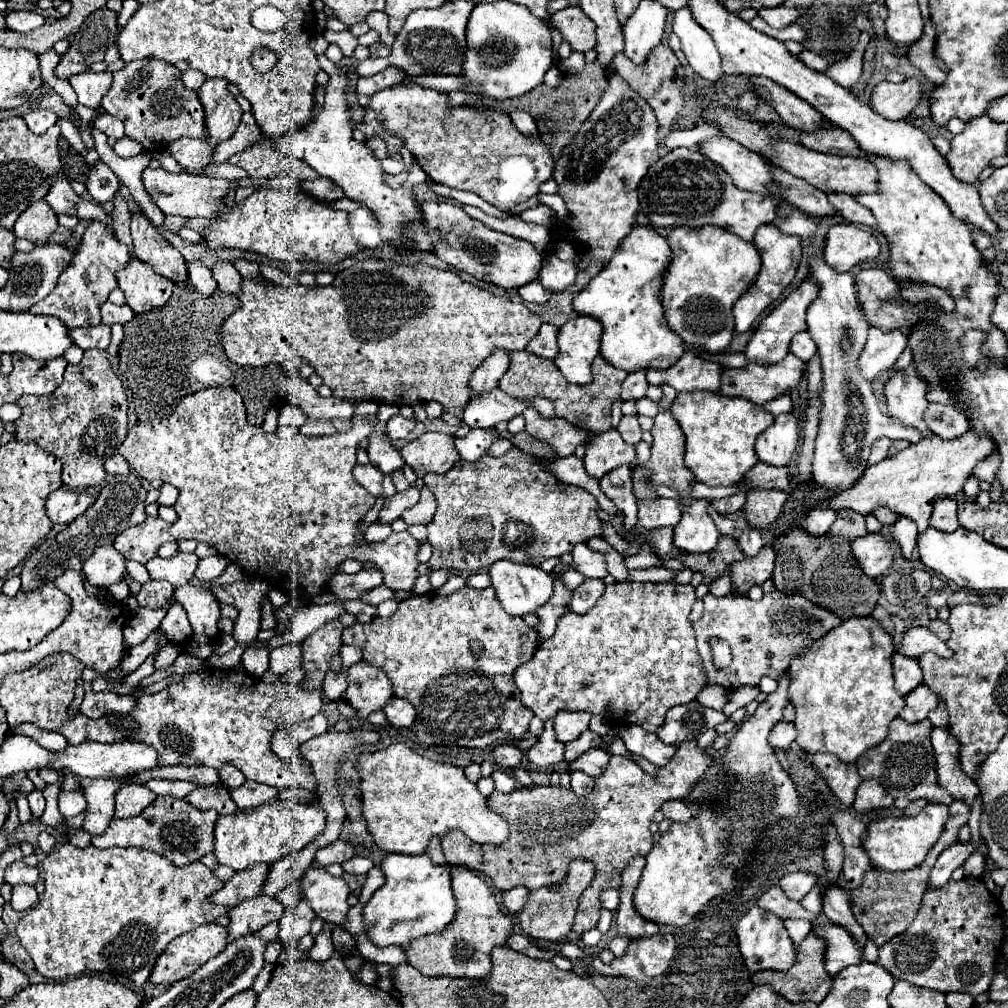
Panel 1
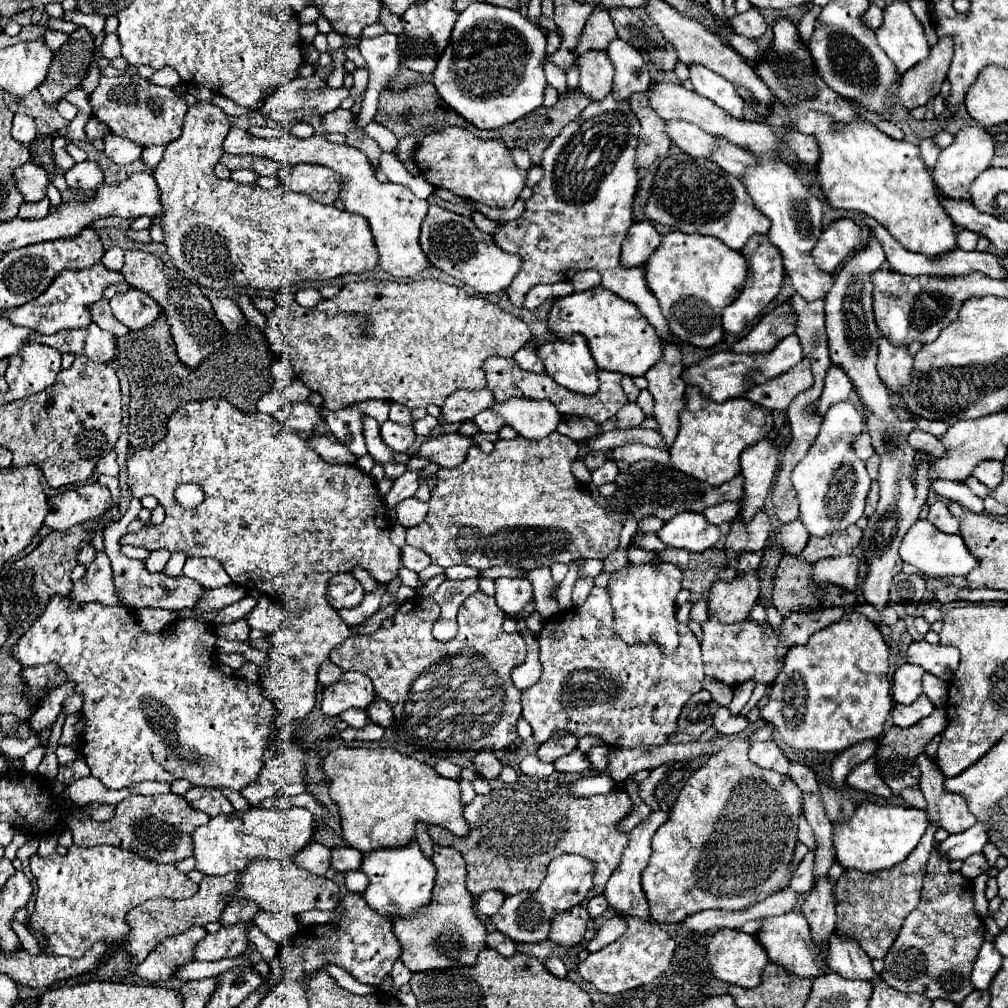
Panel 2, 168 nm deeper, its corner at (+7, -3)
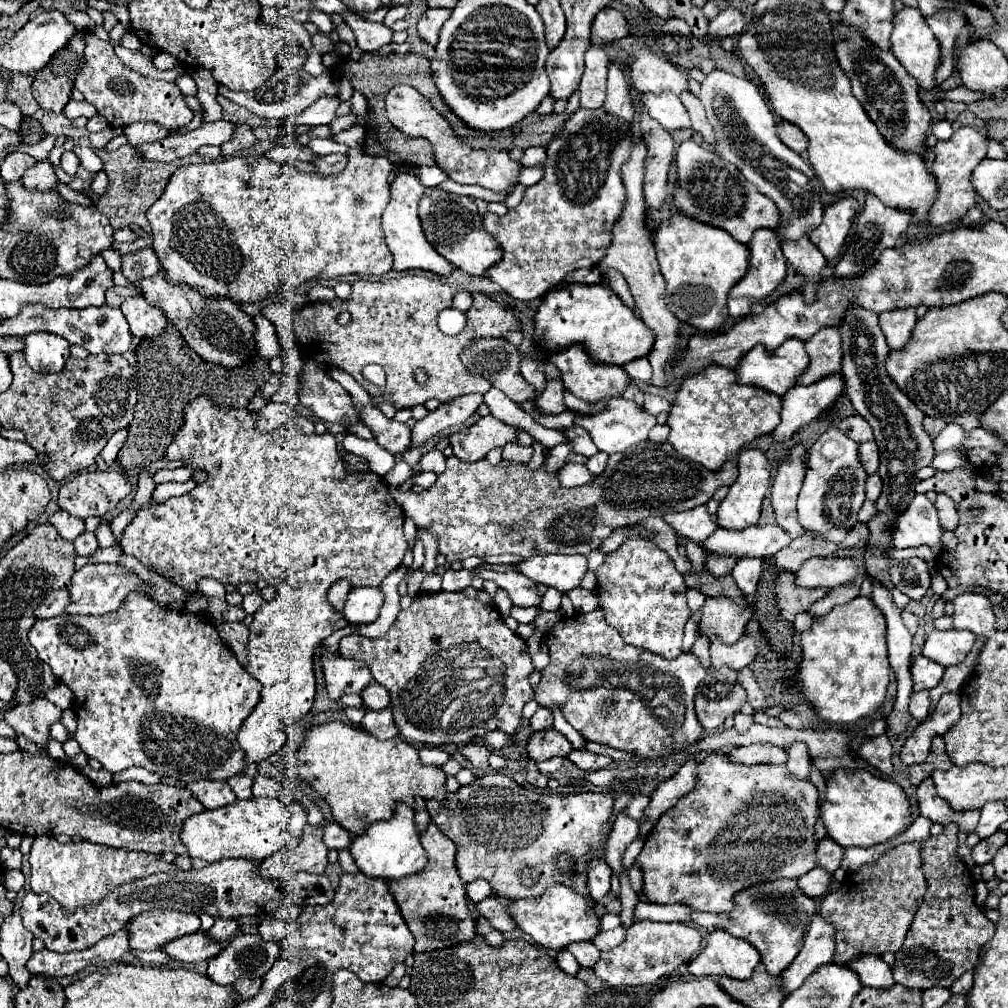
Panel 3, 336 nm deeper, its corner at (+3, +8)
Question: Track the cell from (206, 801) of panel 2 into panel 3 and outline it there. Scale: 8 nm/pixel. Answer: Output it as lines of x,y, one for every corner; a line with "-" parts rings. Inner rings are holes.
197,780
187,784
191,794
205,806
205,808
221,808
227,804
233,804
237,796
229,788
227,782
217,782
217,780

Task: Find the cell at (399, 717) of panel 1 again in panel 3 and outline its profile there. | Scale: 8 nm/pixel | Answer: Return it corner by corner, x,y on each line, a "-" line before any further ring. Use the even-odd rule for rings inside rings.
371,682
363,692
361,692
361,698
363,698
363,706
367,706
369,710
383,710
389,706
389,694
387,690
377,684
377,682

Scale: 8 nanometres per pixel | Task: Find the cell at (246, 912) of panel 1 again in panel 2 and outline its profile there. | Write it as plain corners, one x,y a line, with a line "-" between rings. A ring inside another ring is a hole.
245,921
245,925
229,925
221,927
217,933
209,933
201,945
195,947
195,959
201,961
219,961
225,957
237,957
249,947
249,929
251,921

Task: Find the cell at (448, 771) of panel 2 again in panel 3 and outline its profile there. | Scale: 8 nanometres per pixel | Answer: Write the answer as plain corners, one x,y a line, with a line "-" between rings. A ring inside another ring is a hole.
427,746
427,748
421,748
419,750
419,758
423,764
431,764
431,766
441,766
445,764
451,756
447,752
443,752
441,748
435,748
435,746

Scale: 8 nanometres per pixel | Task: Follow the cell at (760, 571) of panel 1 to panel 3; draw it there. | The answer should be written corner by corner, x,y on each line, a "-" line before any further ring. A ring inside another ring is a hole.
707,598
701,610
699,634
707,636
709,640
719,638
725,644
733,644
745,634
751,614
751,608
741,608
729,598

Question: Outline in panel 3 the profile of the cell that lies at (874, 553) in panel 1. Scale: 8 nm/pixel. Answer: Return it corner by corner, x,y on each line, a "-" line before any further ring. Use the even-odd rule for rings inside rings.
811,558
795,572
795,584
801,588
837,588
851,584
857,574
857,566
851,558

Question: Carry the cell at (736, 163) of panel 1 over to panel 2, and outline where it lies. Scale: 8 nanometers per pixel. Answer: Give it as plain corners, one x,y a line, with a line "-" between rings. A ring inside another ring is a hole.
669,121
667,135
679,149
683,149
691,157
709,159
713,155
715,139
709,133
697,129
697,125
691,125
687,121

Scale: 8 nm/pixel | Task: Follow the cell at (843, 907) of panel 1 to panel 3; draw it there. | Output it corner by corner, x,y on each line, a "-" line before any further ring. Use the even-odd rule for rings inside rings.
863,954
863,956
855,958
849,966
855,974
859,974
863,986
889,988
895,984
891,968
881,958
873,956
873,954

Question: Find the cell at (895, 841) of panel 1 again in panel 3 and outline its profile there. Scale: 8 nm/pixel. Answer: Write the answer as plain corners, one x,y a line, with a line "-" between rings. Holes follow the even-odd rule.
833,770
825,776
827,788
825,798
821,800
821,818
827,828
827,836
833,838
839,846
861,846
869,848
881,844
901,832
905,832
913,818
909,810
907,794
901,786
891,780
873,776
867,770

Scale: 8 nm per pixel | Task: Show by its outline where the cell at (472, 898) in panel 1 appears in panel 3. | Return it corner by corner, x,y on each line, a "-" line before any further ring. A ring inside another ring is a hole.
429,824
425,832
421,832
421,844
427,854
425,870
421,870
421,874
413,874
413,878
403,878
401,882
387,884
405,924
415,936
415,952
429,952
471,940
475,936
475,920
467,908
465,882
455,870
453,842
441,834
435,824

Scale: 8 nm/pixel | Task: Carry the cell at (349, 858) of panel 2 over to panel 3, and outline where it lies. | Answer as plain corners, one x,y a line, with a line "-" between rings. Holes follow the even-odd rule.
325,822
323,824
323,842
327,844
327,848
333,848
333,850
343,850
343,848
349,848
351,844
351,834
347,830
343,830
337,822

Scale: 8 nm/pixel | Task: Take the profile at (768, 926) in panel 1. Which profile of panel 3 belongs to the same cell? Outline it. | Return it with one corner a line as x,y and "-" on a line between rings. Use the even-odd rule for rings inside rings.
715,930
709,934
707,946
705,950
701,950
689,964
687,970
693,976
729,976
729,978
737,978
737,980
745,980
753,974
753,968
759,964
759,952
749,944
743,942
723,930

